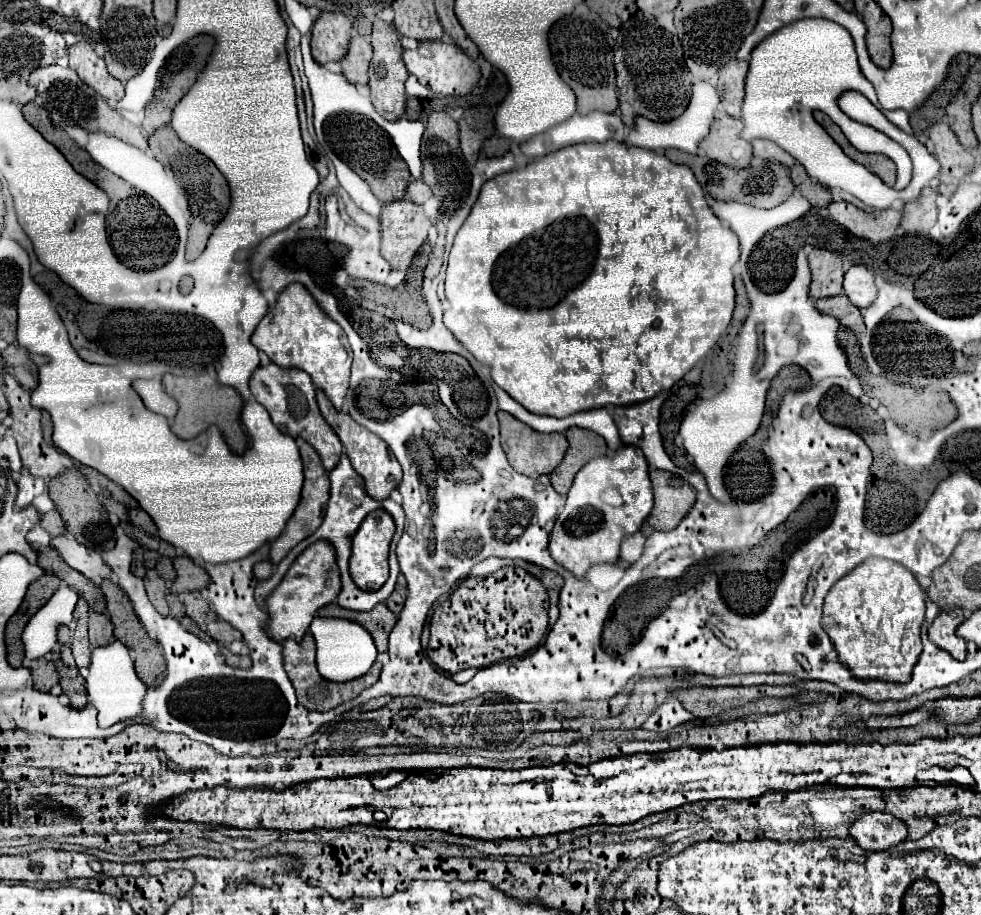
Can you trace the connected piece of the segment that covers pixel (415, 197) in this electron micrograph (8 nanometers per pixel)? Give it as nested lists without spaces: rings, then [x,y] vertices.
[[[413,180],[407,188],[407,198],[415,204],[425,204],[431,198],[431,188],[423,180]]]

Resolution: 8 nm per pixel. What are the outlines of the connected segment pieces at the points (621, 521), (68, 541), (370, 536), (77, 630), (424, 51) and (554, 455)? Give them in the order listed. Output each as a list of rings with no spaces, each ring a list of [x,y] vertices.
[[[619,446],[613,454],[589,460],[575,476],[567,502],[555,520],[549,552],[575,578],[583,580],[595,564],[615,564],[621,556],[621,540],[641,530],[653,508],[649,466],[635,446]]]
[[[63,534],[51,540],[51,544],[59,550],[59,554],[63,556],[63,560],[79,570],[81,574],[85,574],[89,580],[97,580],[95,584],[101,584],[99,580],[111,578],[111,568],[103,562],[101,554],[93,548],[87,548],[83,544],[79,544],[71,534]]]
[[[375,510],[375,512],[371,512],[371,516],[367,516],[363,520],[357,534],[353,536],[353,552],[351,552],[349,570],[351,570],[355,584],[361,590],[379,590],[385,584],[385,580],[389,576],[387,556],[389,556],[389,544],[393,540],[393,534],[395,534],[393,516],[387,510]]]
[[[80,597],[71,622],[71,650],[79,668],[89,666],[91,662],[91,642],[89,642],[89,607],[87,602]]]
[[[445,40],[419,42],[419,46],[415,50],[403,52],[403,62],[405,62],[409,74],[415,74],[423,86],[429,86],[435,94],[443,94],[443,96],[469,94],[471,88],[479,80],[479,74],[477,74],[479,66],[471,58],[467,58],[463,54],[463,50],[459,50],[455,44],[445,42]]]
[[[499,412],[499,424],[501,424],[501,446],[503,446],[511,466],[519,474],[525,474],[529,478],[537,478],[541,474],[551,474],[567,450],[565,434],[535,432],[533,428],[527,428],[527,424],[519,424],[519,420],[515,420],[515,416],[507,416],[507,412]]]

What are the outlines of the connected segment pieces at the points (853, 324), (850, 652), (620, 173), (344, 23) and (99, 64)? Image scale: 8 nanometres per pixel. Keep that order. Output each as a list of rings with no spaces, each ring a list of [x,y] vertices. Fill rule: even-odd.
[[[837,294],[837,296],[831,296],[831,298],[819,298],[815,302],[815,306],[819,308],[819,312],[835,316],[843,326],[851,328],[855,334],[865,330],[865,324],[863,324],[859,308],[855,308],[851,304],[851,300],[847,300],[845,294]]]
[[[867,558],[855,566],[849,574],[833,584],[823,604],[823,628],[829,634],[839,660],[851,668],[855,678],[867,680],[887,680],[887,682],[907,682],[911,680],[911,670],[921,654],[921,624],[925,618],[925,592],[919,586],[913,572],[891,562],[887,558]]]
[[[625,142],[573,144],[543,158],[531,160],[525,168],[501,174],[483,184],[481,194],[457,232],[449,252],[445,280],[449,310],[445,312],[443,322],[455,334],[455,338],[491,370],[495,384],[533,414],[565,418],[575,412],[605,408],[607,404],[627,406],[645,402],[657,396],[661,390],[671,388],[699,362],[701,356],[715,346],[717,338],[727,330],[733,316],[733,266],[737,260],[737,236],[713,214],[701,184],[687,166],[673,164],[663,154],[629,146]]]
[[[321,12],[311,30],[311,54],[319,64],[341,60],[347,54],[351,20],[339,12]]]
[[[79,42],[69,46],[69,68],[73,68],[77,76],[103,98],[107,100],[123,98],[123,84],[107,72],[105,60],[93,52],[91,44]]]

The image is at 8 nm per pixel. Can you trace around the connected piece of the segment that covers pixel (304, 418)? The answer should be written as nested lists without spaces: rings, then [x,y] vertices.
[[[269,362],[267,366],[259,366],[253,372],[249,386],[251,386],[251,394],[255,396],[255,400],[263,404],[273,424],[281,432],[293,438],[301,436],[303,440],[311,442],[311,446],[321,454],[325,470],[329,472],[331,468],[335,468],[335,464],[339,462],[339,456],[343,454],[343,444],[335,436],[333,428],[323,420],[317,400],[315,400],[315,386],[311,382],[311,376],[307,376],[307,372],[297,370],[297,368],[279,368],[277,364]]]

